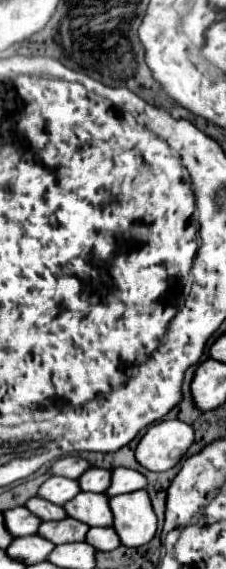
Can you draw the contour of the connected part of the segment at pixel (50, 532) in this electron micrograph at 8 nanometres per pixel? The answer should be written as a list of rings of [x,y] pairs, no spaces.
[[[64,518],[58,522],[42,522],[38,526],[38,536],[50,540],[52,544],[70,544],[70,542],[84,542],[88,526],[76,522],[74,518]]]

